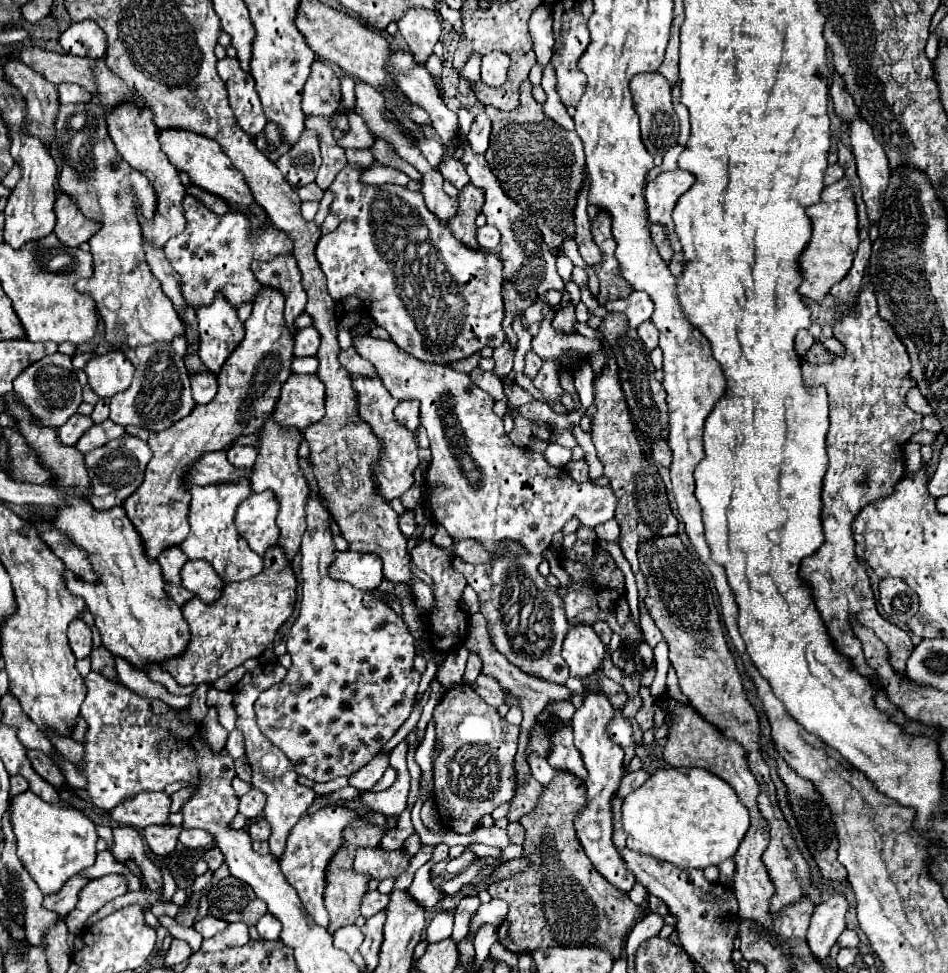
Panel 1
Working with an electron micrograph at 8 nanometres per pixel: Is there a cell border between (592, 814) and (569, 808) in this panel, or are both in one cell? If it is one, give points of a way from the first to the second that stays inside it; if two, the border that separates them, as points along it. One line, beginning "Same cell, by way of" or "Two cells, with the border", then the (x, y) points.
Two cells, with the border (584, 780), (585, 804), (583, 810), (580, 810), (579, 815), (575, 817), (574, 826), (577, 839), (581, 842), (586, 853)

